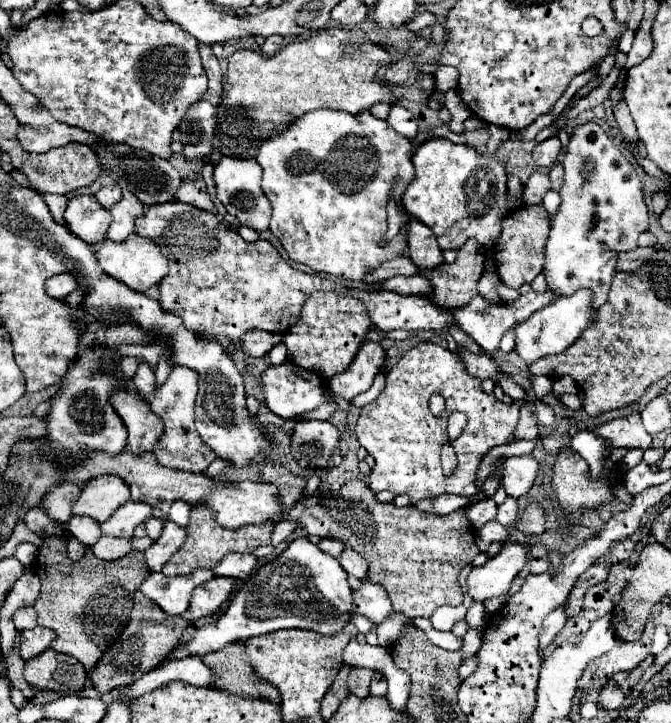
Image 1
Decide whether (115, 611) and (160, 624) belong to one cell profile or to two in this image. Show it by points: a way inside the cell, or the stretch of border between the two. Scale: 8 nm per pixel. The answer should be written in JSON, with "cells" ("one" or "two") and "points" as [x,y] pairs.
{"cells":"two","points":[[98,663],[105,655],[105,652],[111,647],[113,640],[119,634],[122,634],[128,626],[133,611],[134,593],[140,588]]}

